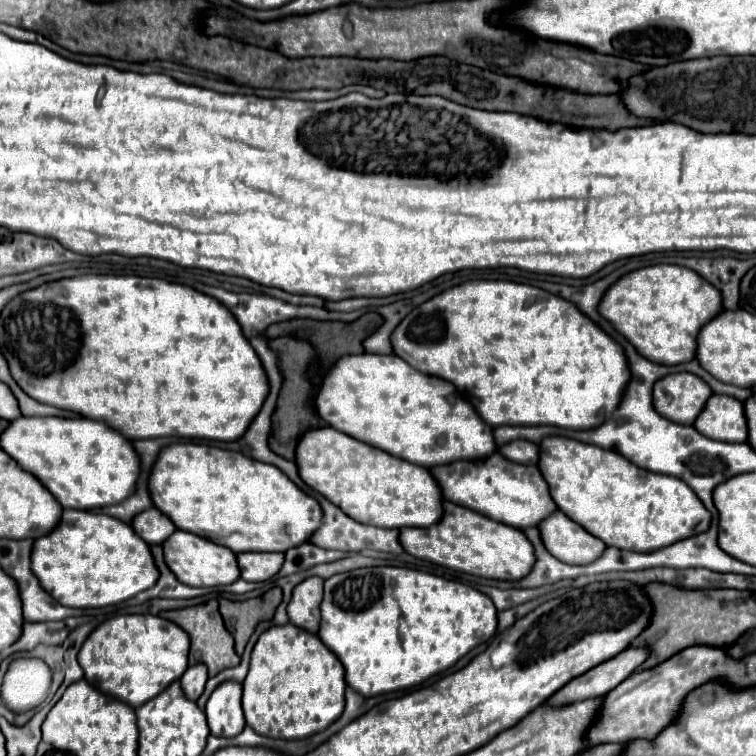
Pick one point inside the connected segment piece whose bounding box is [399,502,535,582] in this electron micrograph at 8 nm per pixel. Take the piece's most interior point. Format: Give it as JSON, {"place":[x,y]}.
{"place":[464,541]}

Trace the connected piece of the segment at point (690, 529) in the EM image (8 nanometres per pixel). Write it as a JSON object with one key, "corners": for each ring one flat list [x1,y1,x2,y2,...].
{"corners":[[549,436,541,444,539,468,547,478,559,510,583,526,607,546,653,552,679,540,703,534,711,526,711,514,697,494,679,478,643,470,619,452,563,436]]}

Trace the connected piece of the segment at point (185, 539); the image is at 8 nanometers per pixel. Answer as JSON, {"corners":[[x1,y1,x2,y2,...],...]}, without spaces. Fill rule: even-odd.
{"corners":[[177,530,171,538,167,538,167,542,163,544,163,550,165,550,167,566,175,572,177,580,187,586,227,586,241,578,235,552,207,538,195,536,191,532]]}

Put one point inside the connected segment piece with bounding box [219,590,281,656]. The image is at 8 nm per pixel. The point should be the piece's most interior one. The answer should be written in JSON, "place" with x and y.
{"place":[240,618]}

